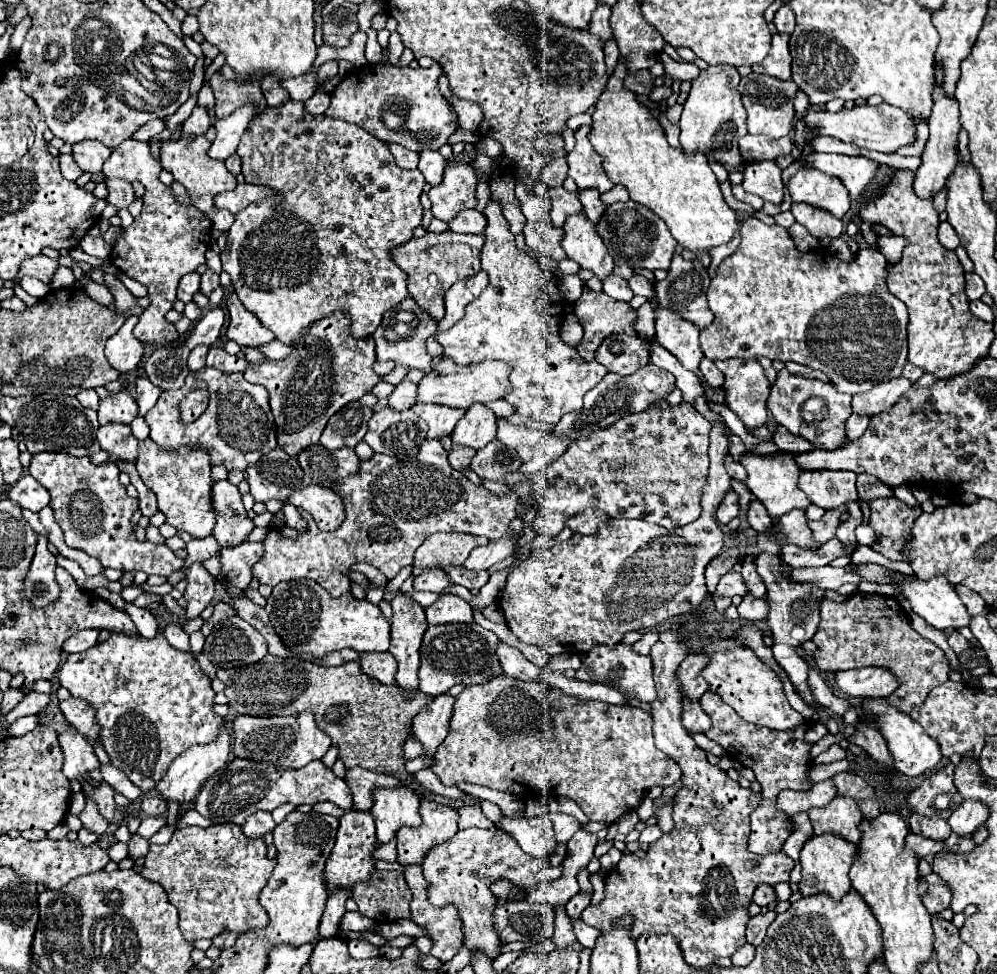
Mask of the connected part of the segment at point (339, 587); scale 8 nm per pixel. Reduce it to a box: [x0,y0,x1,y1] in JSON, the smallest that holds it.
[253,439,517,597]

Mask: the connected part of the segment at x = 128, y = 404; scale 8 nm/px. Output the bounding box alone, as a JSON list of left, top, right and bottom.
[99,389,137,425]

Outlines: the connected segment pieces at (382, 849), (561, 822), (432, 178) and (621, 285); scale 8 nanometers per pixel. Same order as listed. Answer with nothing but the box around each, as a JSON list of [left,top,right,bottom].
[[373,841,397,861],[551,813,581,843],[417,151,447,185],[603,273,633,301]]

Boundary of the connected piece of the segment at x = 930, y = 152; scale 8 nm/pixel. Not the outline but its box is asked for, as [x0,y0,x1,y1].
[915,65,961,199]

